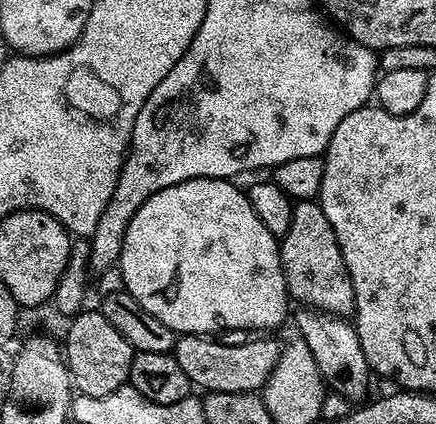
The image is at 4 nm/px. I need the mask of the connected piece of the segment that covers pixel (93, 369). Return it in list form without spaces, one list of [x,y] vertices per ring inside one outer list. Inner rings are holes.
[[[83,310],[70,317],[68,324],[71,325],[67,328],[65,359],[76,393],[89,395],[90,398],[104,398],[130,381],[131,363],[136,351],[125,337],[117,334],[113,322],[109,322],[102,311]]]

